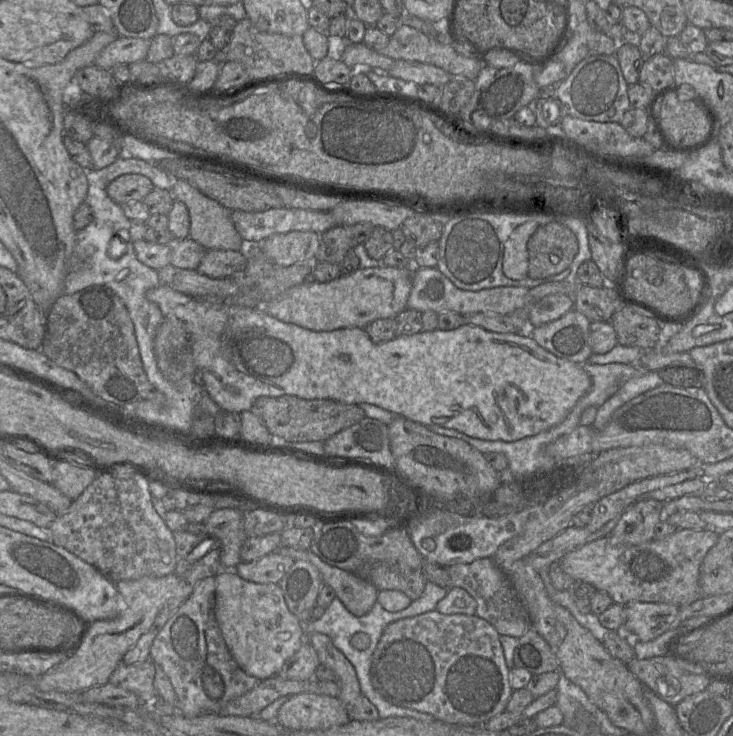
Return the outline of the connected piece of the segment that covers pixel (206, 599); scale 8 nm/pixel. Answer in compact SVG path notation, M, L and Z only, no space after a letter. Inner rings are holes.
M216 576L201 580L189 598L166 622L155 638L150 659L160 665L170 679L178 699L177 711L192 718L203 714L220 714L225 705L252 690L259 680L243 671L231 655L216 619Z

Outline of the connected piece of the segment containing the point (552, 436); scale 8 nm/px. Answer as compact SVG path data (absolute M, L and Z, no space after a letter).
M580 401L578 405L574 408L574 410L571 412L571 414L568 414L568 416L560 424L543 432L540 432L539 434L536 434L534 436L526 437L514 442L505 442L500 440L489 441L489 440L481 440L478 438L472 438L457 430L443 428L438 425L431 425L426 427L436 434L461 439L467 442L468 444L470 444L472 447L474 447L484 455L490 453L504 454L508 459L508 468L502 472L498 472L500 474L501 479L505 478L506 475L509 475L514 478L522 478L527 474L534 472L537 469L547 469L555 462L554 458L546 454L545 447L549 443L558 439L559 437L570 434L580 424L580 418L582 414L583 414L583 410L581 410L581 401Z

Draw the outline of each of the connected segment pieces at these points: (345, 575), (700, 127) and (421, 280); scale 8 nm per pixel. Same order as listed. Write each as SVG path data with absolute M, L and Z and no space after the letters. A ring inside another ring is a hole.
M280 546L277 551L295 561L304 560L314 565L320 572L323 583L333 589L335 596L353 615L367 614L377 602L378 590L374 585L350 572L325 563L310 550Z
M675 93L660 98L654 106L654 112L667 139L676 147L695 146L709 132L709 120L702 108Z
M437 267L413 268L412 287L407 301L407 308L421 313L432 310L437 314L453 311L463 316L475 313L495 312L512 314L524 306L524 299L530 288L526 287L494 287L479 291L466 291L456 287Z

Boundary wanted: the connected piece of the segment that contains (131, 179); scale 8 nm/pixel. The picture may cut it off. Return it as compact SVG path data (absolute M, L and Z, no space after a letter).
M124 174L114 179L107 187L109 197L123 205L142 201L152 190L152 181L141 174Z

